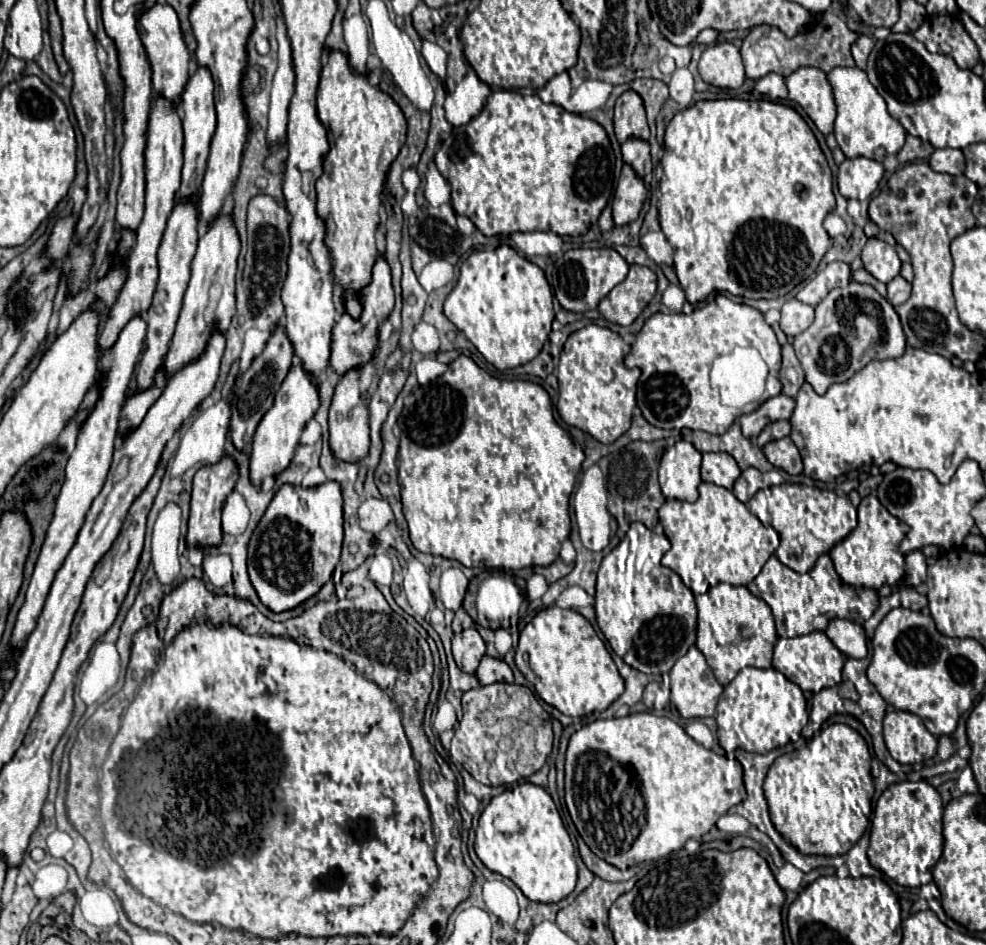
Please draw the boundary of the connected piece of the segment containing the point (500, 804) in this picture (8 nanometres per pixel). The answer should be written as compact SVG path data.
M521 783L493 797L481 813L475 835L475 853L483 865L511 879L527 899L559 903L575 889L575 849L551 795L543 787Z

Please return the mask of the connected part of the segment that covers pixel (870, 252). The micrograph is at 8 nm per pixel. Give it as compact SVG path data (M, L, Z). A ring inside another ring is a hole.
M867 239L863 253L863 267L881 283L889 283L893 277L899 275L901 261L897 251L881 239Z

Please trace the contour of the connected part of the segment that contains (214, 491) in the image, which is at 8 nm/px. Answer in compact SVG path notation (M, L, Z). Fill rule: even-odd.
M223 455L215 465L201 467L193 477L193 495L191 495L191 515L189 515L189 531L187 545L203 547L203 545L219 545L221 543L221 507L227 495L233 491L239 479L237 461L231 455Z

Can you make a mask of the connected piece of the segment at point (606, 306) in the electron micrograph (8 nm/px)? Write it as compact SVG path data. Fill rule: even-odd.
M631 265L629 275L601 303L599 313L617 325L631 325L649 305L657 289L657 277L649 267Z

